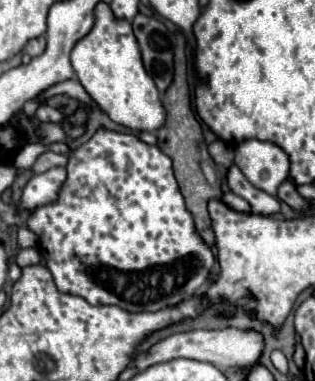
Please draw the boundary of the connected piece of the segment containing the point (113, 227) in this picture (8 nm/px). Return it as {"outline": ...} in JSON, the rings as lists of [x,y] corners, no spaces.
{"outline":[[[97,128],[97,132],[85,142],[81,144],[77,150],[73,150],[73,154],[69,156],[69,164],[67,164],[67,182],[63,184],[61,192],[59,192],[59,200],[57,204],[49,204],[49,206],[41,206],[35,212],[31,212],[29,216],[29,230],[33,230],[39,236],[39,248],[43,248],[43,256],[45,256],[45,266],[49,268],[57,288],[65,294],[75,294],[85,298],[89,304],[99,306],[99,304],[113,304],[119,306],[127,312],[157,312],[161,308],[167,306],[175,306],[179,302],[183,302],[185,298],[193,296],[193,292],[207,282],[209,272],[215,264],[215,254],[211,252],[211,248],[203,242],[201,234],[195,228],[193,216],[185,206],[185,200],[181,196],[179,184],[173,176],[173,168],[171,168],[171,158],[167,154],[163,154],[157,146],[149,146],[145,142],[139,140],[137,134],[131,132],[113,132],[107,128]]]}

